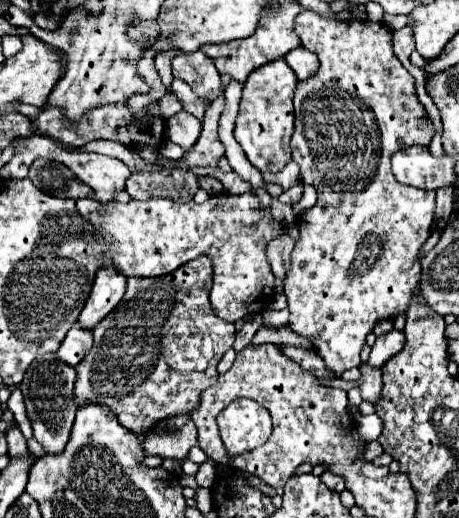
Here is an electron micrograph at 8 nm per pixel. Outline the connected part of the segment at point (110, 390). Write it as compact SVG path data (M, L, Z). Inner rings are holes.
M205 254L189 260L167 276L129 278L123 302L99 322L93 330L95 342L91 352L75 366L77 404L99 402L109 406L117 420L131 432L147 430L147 426L175 414L189 414L197 406L199 394L217 382L217 364L235 340L235 326L217 318L211 310L211 282L213 264Z

